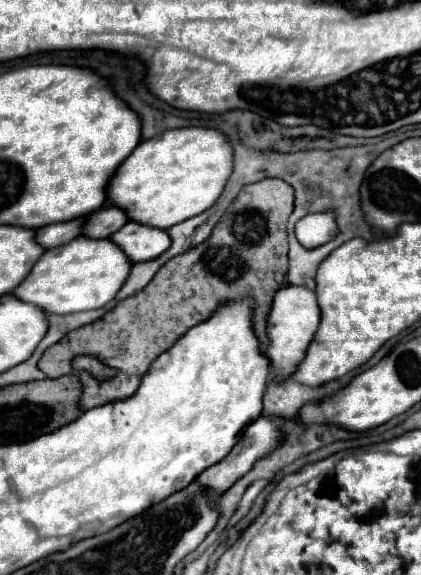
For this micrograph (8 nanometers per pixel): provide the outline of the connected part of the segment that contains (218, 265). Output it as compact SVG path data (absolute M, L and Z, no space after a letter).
M263 179L245 185L207 241L167 261L143 291L119 301L101 319L67 333L67 337L51 345L39 359L39 369L47 377L63 377L69 371L69 357L107 357L107 365L119 371L115 379L107 381L107 403L125 399L137 391L141 383L139 377L145 375L159 353L167 351L167 347L171 347L193 325L205 321L219 303L239 299L245 291L253 295L257 303L253 323L261 349L265 351L269 345L267 317L273 297L281 287L289 285L287 219L291 211L293 189L285 181Z

